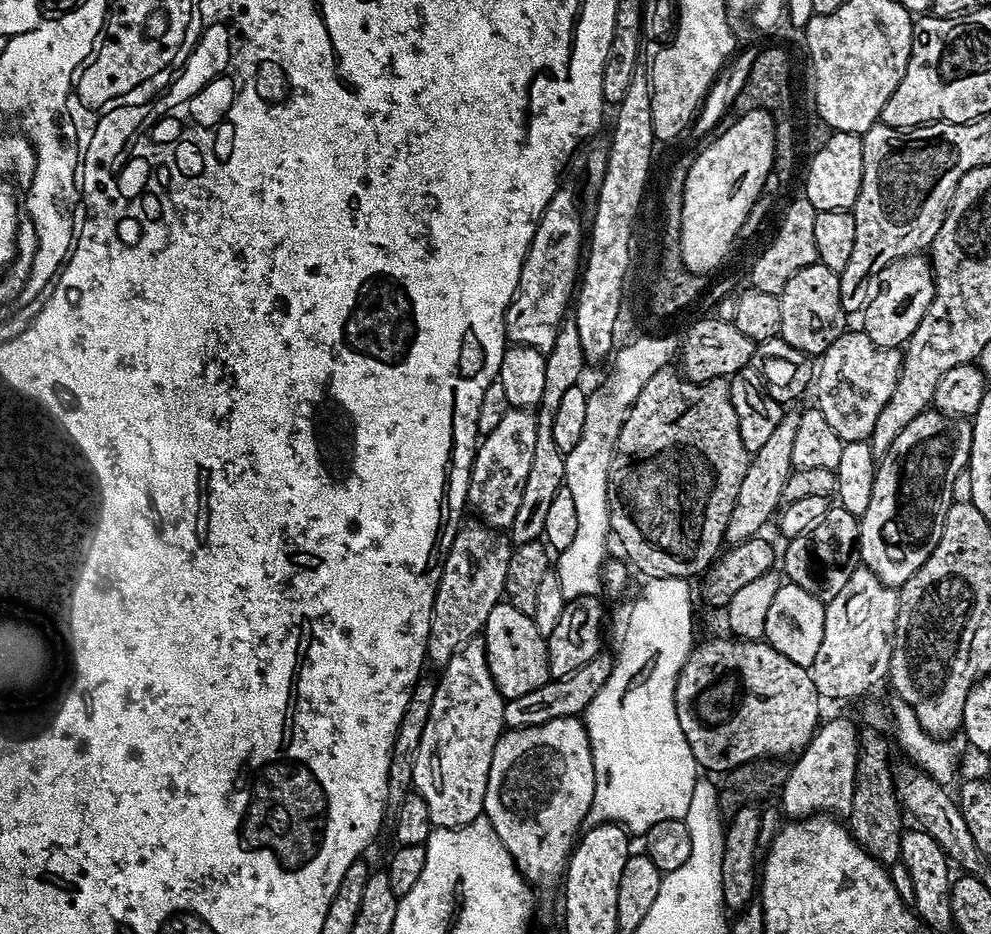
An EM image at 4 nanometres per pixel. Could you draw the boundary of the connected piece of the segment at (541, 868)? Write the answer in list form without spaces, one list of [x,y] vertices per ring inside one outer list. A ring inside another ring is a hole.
[[[580,716],[554,718],[554,722],[514,728],[501,735],[490,758],[483,815],[492,823],[494,834],[502,838],[502,846],[510,850],[518,870],[533,889],[552,888],[555,884],[557,887],[563,881],[572,849],[585,827],[593,802],[594,758],[588,731]]]

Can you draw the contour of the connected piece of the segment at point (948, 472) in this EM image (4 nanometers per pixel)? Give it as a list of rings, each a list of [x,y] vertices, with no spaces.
[[[935,410],[918,414],[894,438],[890,450],[879,457],[874,478],[874,494],[870,494],[870,506],[866,506],[866,514],[859,517],[860,547],[859,559],[863,567],[869,568],[882,583],[899,589],[916,573],[918,566],[930,558],[934,546],[938,546],[938,538],[942,538],[942,522],[946,522],[946,510],[954,503],[952,491],[954,478],[968,467],[968,459],[972,453],[972,425],[967,419],[958,416],[944,416]]]

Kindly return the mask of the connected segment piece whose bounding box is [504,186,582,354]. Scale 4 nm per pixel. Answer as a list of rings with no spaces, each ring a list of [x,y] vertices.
[[[557,187],[540,216],[524,264],[520,267],[516,293],[504,315],[504,335],[512,344],[530,346],[545,354],[552,349],[556,331],[569,313],[574,281],[582,264],[582,228],[580,232],[576,225],[572,192],[564,187]]]

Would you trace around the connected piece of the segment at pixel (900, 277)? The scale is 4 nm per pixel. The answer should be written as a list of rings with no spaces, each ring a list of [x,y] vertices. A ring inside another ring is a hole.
[[[924,254],[903,256],[890,262],[875,277],[876,292],[869,295],[863,309],[864,324],[862,331],[868,335],[870,342],[879,348],[900,348],[918,330],[918,322],[922,322],[922,314],[930,306],[934,296],[934,278],[929,257]]]

